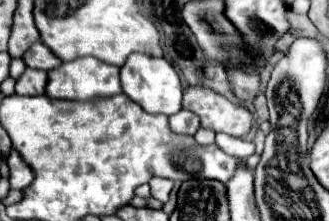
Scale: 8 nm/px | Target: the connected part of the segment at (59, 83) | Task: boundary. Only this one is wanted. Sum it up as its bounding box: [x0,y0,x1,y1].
[47,57,121,101]

